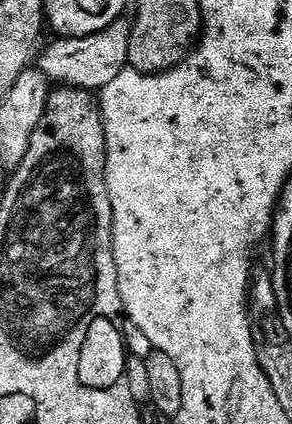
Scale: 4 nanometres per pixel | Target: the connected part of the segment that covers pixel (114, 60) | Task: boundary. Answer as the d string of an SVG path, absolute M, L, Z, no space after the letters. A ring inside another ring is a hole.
M122 18L110 28L91 34L89 37L57 38L54 44L45 48L39 69L49 82L66 88L100 90L115 78L129 63L129 43L131 42L132 23Z

